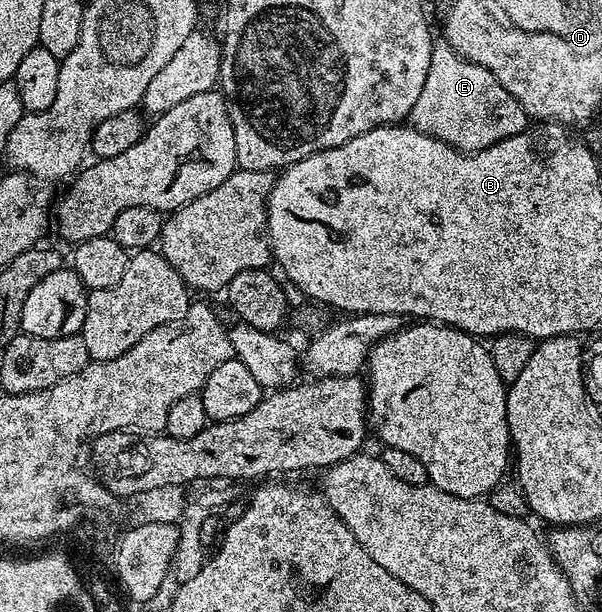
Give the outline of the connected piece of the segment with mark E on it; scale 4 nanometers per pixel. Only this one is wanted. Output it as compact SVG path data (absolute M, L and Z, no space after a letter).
M435 45L431 49L429 77L425 77L425 85L417 96L417 105L413 105L409 123L415 130L434 139L440 139L445 145L470 153L484 151L489 149L489 145L497 145L505 141L505 137L513 137L517 133L526 131L529 126L529 116L513 97L513 93L506 91L497 81L497 77L489 73L489 69L468 59L462 59L451 47Z

